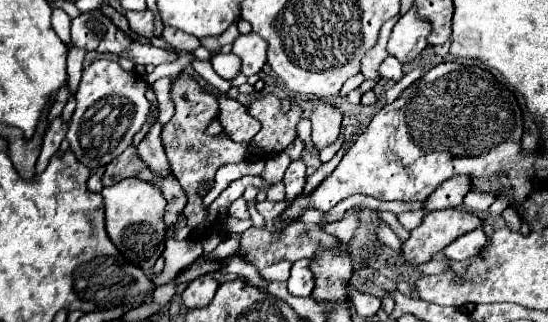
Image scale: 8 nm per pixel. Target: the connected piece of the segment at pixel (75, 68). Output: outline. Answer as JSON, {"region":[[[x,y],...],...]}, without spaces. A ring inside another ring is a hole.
{"region":[[[73,46],[69,50],[69,56],[67,56],[67,76],[69,76],[69,88],[71,88],[71,92],[75,92],[75,88],[79,86],[85,54],[87,52],[81,50],[81,48],[77,48],[77,46]]]}

